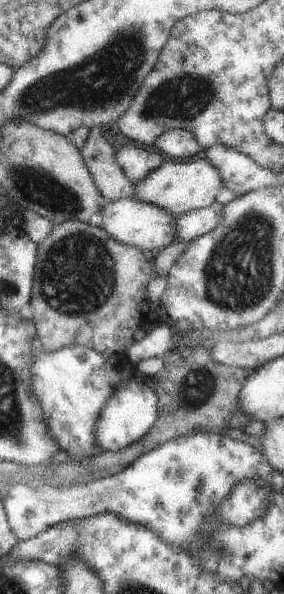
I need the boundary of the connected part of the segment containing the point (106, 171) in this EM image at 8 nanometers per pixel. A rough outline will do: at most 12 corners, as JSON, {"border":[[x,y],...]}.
{"border":[[92,126],[79,148],[105,202],[132,197],[114,149]]}

